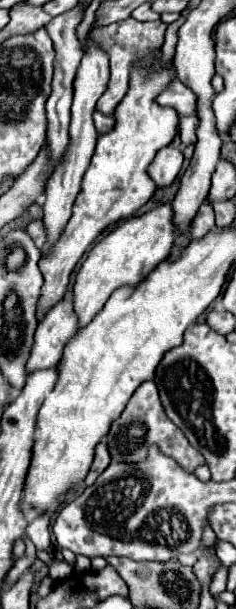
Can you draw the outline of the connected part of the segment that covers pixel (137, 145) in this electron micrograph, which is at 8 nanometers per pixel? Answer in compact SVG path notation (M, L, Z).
M154 50L148 56L148 66L134 66L130 74L130 88L122 102L116 106L114 130L98 134L96 152L90 160L90 166L82 180L82 190L74 202L72 216L62 230L56 244L40 258L38 266L44 274L44 286L36 304L36 320L42 320L46 310L64 298L68 288L70 274L94 240L112 224L130 218L140 206L144 206L154 194L154 182L148 178L146 168L154 160L156 152L168 146L178 132L178 114L170 106L160 106L156 96L168 88L174 78L172 60L166 66L160 66L162 52Z

